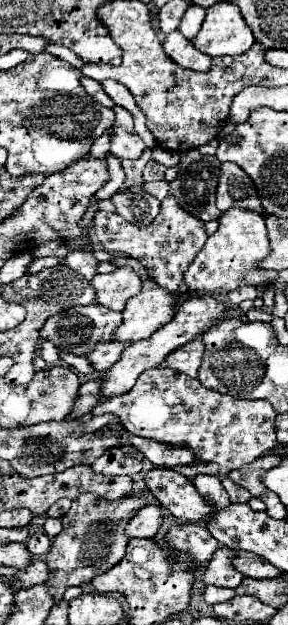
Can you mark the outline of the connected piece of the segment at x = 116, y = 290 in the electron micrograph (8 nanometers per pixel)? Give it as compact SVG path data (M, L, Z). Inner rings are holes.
M120 267L108 275L96 275L90 283L96 289L96 303L122 311L126 301L142 291L140 277L130 267Z

